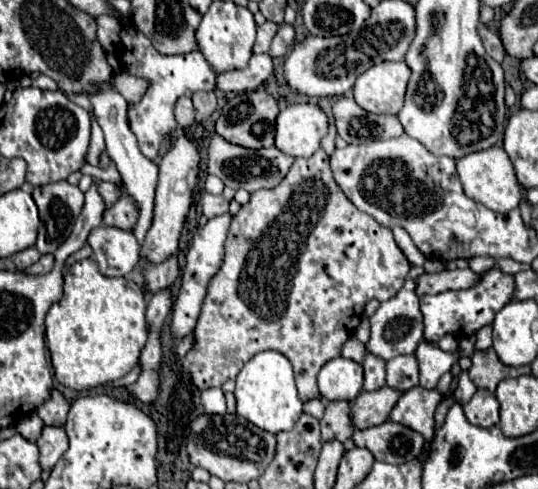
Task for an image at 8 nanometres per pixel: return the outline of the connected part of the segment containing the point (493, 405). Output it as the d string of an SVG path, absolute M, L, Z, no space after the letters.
M477 389L473 399L463 405L465 417L479 427L491 427L499 423L499 403L487 389Z

